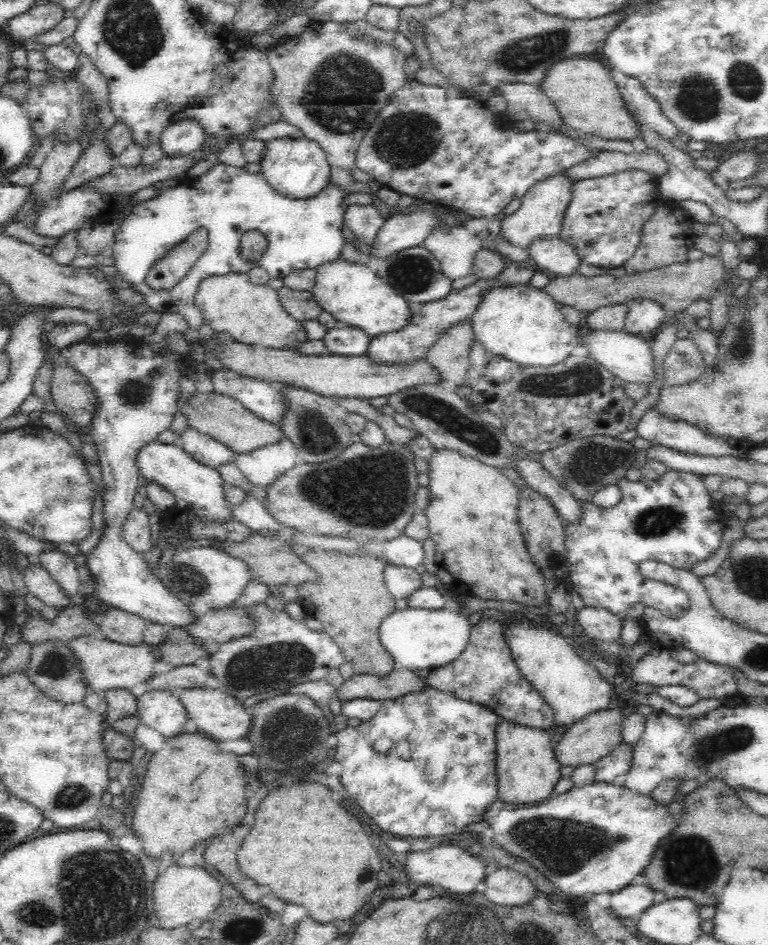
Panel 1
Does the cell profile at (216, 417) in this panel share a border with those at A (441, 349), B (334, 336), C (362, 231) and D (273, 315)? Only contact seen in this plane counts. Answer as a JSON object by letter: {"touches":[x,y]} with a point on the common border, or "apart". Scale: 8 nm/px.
{"A":"apart","B":"apart","C":"apart","D":"apart"}

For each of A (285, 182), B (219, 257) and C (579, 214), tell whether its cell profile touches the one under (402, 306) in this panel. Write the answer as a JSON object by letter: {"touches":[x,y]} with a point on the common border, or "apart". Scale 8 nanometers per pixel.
{"A":"apart","B":{"touches":[327,261]},"C":"apart"}

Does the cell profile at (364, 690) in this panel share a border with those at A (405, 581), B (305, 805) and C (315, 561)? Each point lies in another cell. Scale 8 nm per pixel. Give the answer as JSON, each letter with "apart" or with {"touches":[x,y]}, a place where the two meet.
{"A":"apart","B":"apart","C":{"touches":[373,674]}}

